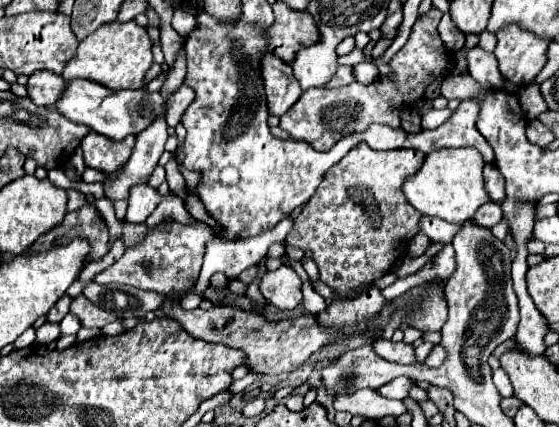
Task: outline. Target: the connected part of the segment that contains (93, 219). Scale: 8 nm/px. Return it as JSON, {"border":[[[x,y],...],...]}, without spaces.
{"border":[[[90,203],[82,205],[78,211],[66,213],[64,221],[60,225],[56,225],[54,229],[46,231],[44,235],[40,235],[40,239],[36,239],[34,245],[24,255],[44,253],[58,245],[68,245],[76,237],[86,239],[90,245],[86,263],[100,261],[108,253],[108,243],[110,243],[108,225],[104,223],[100,211]]]}

